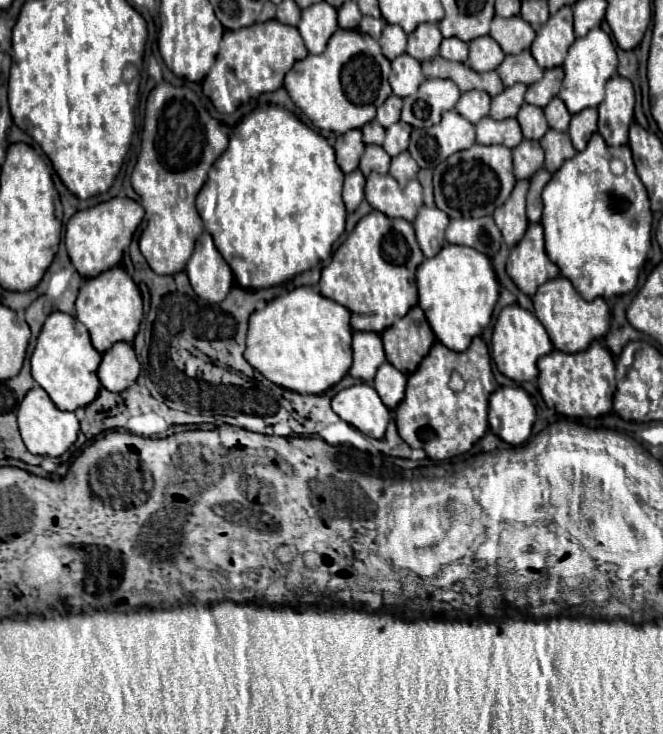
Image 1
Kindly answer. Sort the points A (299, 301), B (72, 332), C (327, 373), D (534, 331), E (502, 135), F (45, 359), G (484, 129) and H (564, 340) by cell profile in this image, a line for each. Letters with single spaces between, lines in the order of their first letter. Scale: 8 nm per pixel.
A C
B F
D
E G
H

